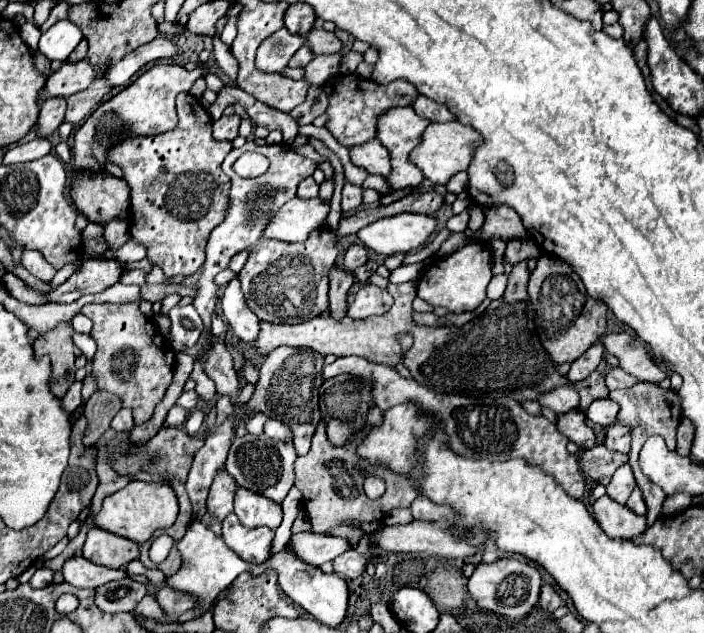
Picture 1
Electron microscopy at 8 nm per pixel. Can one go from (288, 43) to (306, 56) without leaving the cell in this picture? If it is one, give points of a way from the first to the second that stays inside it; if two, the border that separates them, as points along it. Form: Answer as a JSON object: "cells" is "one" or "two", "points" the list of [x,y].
{"cells":"two","points":[[288,67],[288,64],[290,63],[292,56],[294,56],[294,54],[300,48],[302,48],[302,46],[304,46],[305,43],[307,43]]}

